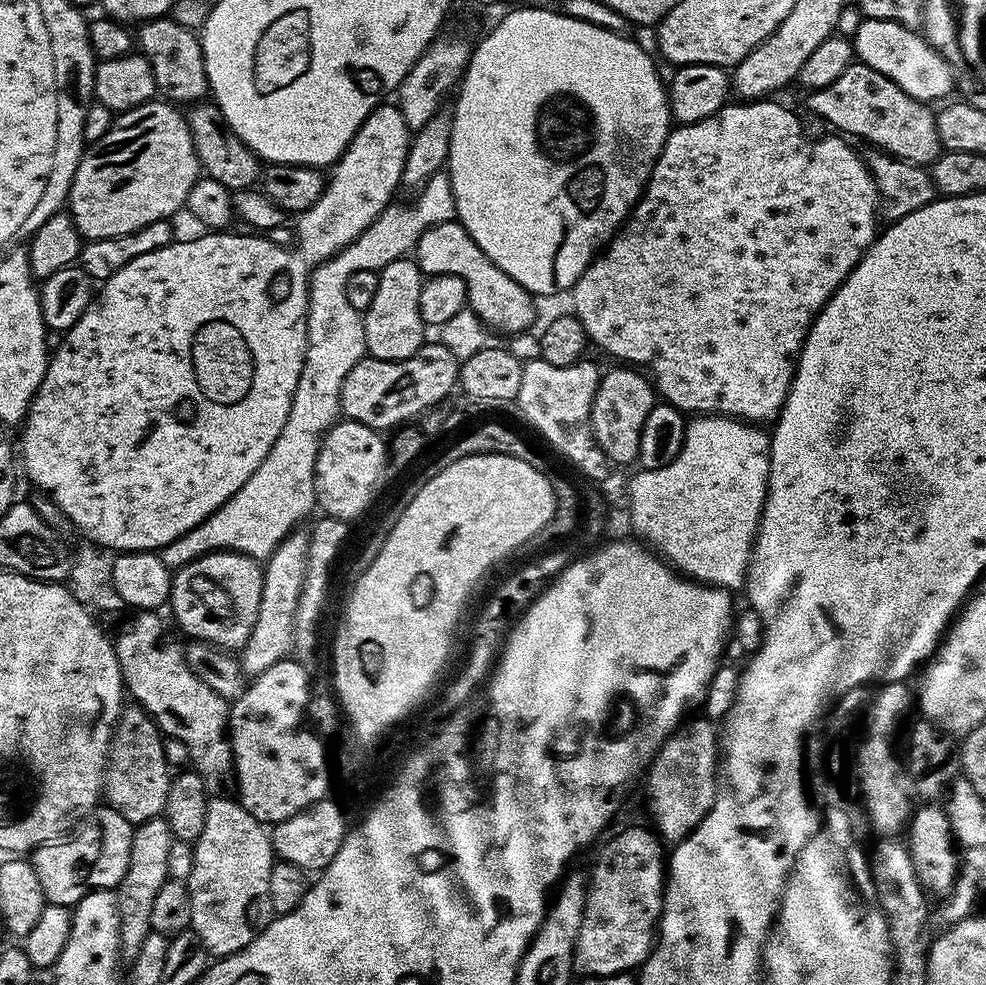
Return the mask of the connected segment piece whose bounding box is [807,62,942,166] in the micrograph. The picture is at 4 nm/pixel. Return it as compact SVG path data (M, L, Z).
M854 62L829 86L809 91L807 96L809 110L816 116L822 116L843 135L868 140L873 147L881 151L921 166L931 165L940 156L942 149L938 138L935 111L930 110L931 107L927 103L910 98L892 79L886 78L872 67Z

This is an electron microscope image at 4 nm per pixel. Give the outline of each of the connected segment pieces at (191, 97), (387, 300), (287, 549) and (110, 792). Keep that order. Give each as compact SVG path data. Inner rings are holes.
M171 17L147 20L139 25L136 40L143 56L150 62L157 93L177 106L199 104L209 95L204 46L199 37Z
M412 258L390 262L379 269L379 273L374 302L370 302L367 312L363 313L364 346L371 359L405 360L426 342L426 325L420 316L420 292L426 277Z
M294 530L265 561L262 600L259 602L257 621L238 656L245 677L255 678L293 653L296 642L297 608L305 582L308 558L308 536L300 533L300 530Z
M132 706L123 713L120 741L114 748L110 777L106 782L107 803L134 826L164 816L172 793L174 771L164 749L166 737L160 725L140 706Z

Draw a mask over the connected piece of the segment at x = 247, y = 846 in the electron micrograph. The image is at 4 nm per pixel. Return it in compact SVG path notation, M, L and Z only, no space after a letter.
M220 796L211 801L206 826L194 841L192 869L186 875L190 890L190 910L192 911L191 931L198 934L204 949L212 958L223 958L241 952L258 933L274 919L270 902L270 870L274 863L272 838L269 829L244 808L239 799L227 800Z

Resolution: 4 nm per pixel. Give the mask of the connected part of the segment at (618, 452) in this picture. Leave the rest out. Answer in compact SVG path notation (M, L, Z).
M632 366L616 367L620 368L612 368L601 375L596 388L592 403L592 436L603 450L605 461L635 465L642 426L646 426L646 414L657 404L658 396L653 381L643 371Z

